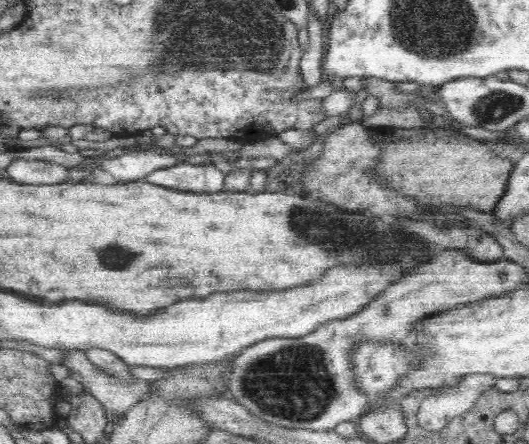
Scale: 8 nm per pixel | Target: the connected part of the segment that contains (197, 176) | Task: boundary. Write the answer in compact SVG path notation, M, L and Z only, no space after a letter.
M188 163L156 169L144 177L152 185L187 192L223 192L223 172L214 165L197 167Z

